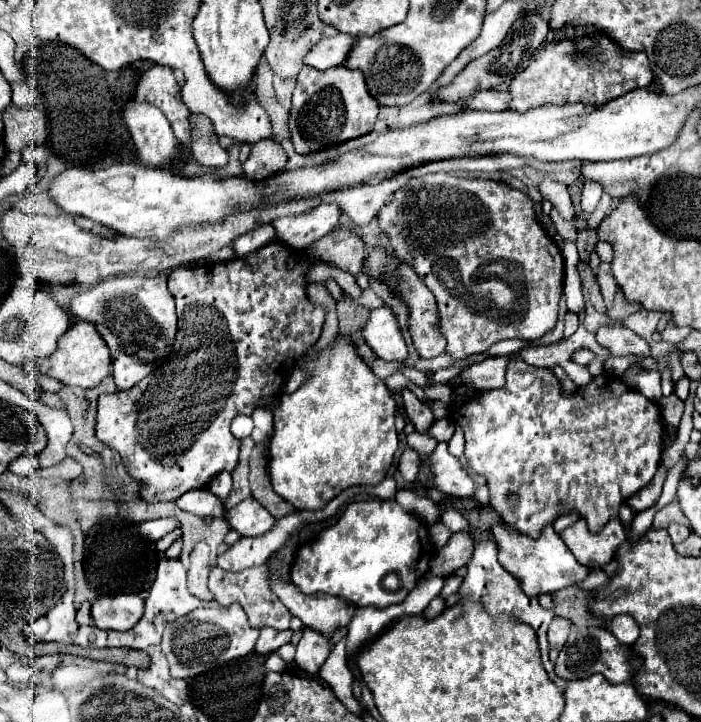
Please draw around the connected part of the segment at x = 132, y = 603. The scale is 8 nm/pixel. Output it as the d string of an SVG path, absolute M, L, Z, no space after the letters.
M138 593L104 595L92 601L92 619L98 629L128 631L144 613L144 599Z

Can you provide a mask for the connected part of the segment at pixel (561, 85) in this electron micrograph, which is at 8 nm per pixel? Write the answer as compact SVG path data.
M566 25L564 31L558 29L546 35L544 43L534 51L528 69L512 79L508 93L512 95L510 99L512 111L528 111L530 107L566 105L566 103L584 103L590 107L602 107L608 101L626 95L628 91L634 91L638 87L650 87L654 83L656 77L644 53L630 53L622 49L614 39L610 39L610 35L600 33L598 29L590 29L586 25Z

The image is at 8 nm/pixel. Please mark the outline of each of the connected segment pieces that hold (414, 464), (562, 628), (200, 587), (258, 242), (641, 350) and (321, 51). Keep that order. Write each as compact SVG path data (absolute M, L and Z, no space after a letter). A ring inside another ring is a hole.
M406 449L400 457L400 463L398 463L398 471L402 473L402 477L410 483L416 481L416 475L420 471L420 457L414 449Z
M554 617L554 621L548 627L548 643L550 643L550 661L554 663L560 649L564 647L570 631L572 631L572 621L570 619L562 619L562 617Z
M198 553L192 555L192 565L188 569L188 591L202 599L202 601L210 601L212 599L212 593L208 591L206 587L206 581L208 581L208 561L206 559L200 559Z
M264 225L264 227L258 227L246 235L240 235L236 241L234 241L234 251L236 255L240 257L246 257L250 253L256 253L256 249L262 249L264 245L272 243L276 239L276 229L272 225Z
M598 327L596 331L596 341L610 351L612 357L626 357L626 355L636 355L636 357L650 357L650 345L638 337L634 331L626 327Z
M338 33L336 37L320 39L320 43L316 43L316 47L312 47L312 51L306 55L304 65L316 67L320 71L340 65L348 59L348 53L350 53L354 41L356 39L352 35L344 35L344 33Z

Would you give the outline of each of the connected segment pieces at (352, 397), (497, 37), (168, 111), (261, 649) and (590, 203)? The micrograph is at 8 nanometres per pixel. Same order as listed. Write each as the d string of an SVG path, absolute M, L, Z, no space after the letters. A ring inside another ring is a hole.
M338 333L328 347L318 349L312 357L308 357L308 351L310 349L296 359L296 369L306 371L308 379L296 389L296 393L278 401L274 409L274 433L268 447L268 475L272 487L282 499L300 511L322 509L346 487L378 485L386 477L398 449L398 435L394 427L396 401L384 381L380 381L356 353L352 339L346 333Z
M504 1L502 7L490 15L486 15L484 19L484 27L480 37L468 45L446 69L444 73L436 79L436 87L446 87L452 83L452 79L474 59L486 55L488 51L496 49L502 39L506 37L508 29L512 27L512 23L526 11L526 1Z
M154 65L144 71L136 89L136 101L160 107L170 121L176 139L182 145L190 145L190 125L188 107L182 103L180 85L174 79L174 71L164 65Z
M264 627L264 629L260 629L260 637L258 637L258 643L256 643L256 653L260 653L260 655L274 653L284 643L288 643L290 637L292 637L292 629L274 631L272 627Z
M586 181L584 191L582 191L582 209L584 209L584 213L594 211L594 207L600 201L600 195L602 195L602 185L598 181Z

